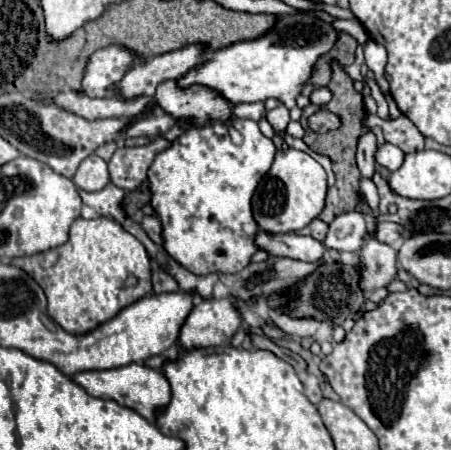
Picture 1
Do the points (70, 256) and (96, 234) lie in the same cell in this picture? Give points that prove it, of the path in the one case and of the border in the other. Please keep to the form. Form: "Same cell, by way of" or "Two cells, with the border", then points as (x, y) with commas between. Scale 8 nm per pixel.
Same cell, by way of (90, 238)

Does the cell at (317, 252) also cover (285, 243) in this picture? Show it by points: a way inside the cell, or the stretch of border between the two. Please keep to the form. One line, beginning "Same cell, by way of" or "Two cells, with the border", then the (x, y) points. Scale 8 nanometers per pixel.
Same cell, by way of (301, 246)

